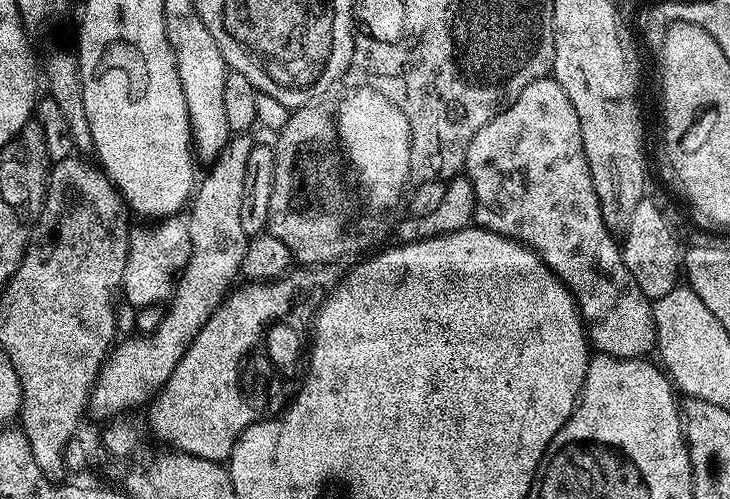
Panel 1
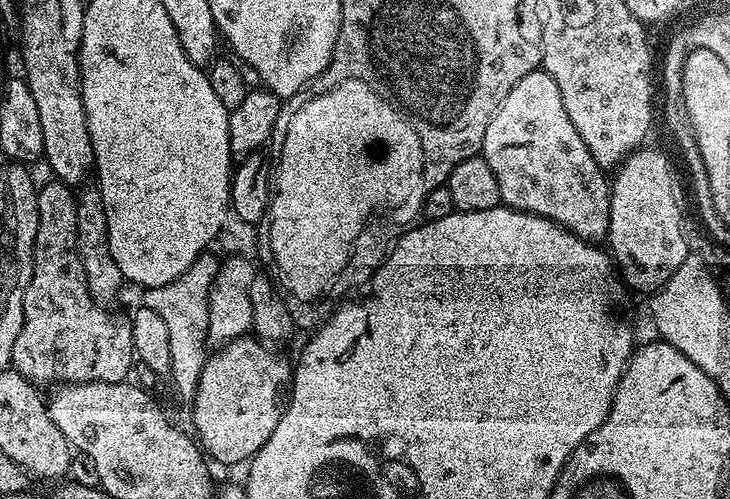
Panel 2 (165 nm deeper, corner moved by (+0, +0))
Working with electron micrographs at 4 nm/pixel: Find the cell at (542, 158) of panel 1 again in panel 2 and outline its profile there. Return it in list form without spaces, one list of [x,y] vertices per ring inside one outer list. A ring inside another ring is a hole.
[[[548,72],[526,74],[490,118],[480,151],[498,178],[501,205],[532,212],[553,220],[578,238],[600,242],[610,226],[610,180],[605,169],[590,158],[586,142],[574,130],[574,122],[562,106],[564,95]]]

